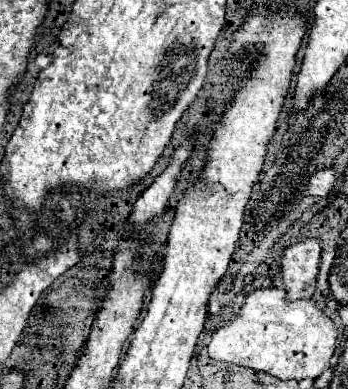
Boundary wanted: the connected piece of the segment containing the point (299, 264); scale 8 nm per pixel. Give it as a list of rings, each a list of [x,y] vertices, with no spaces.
[[[316,236],[284,248],[278,264],[286,290],[286,300],[312,298],[316,290],[316,276],[320,268],[320,240]]]

